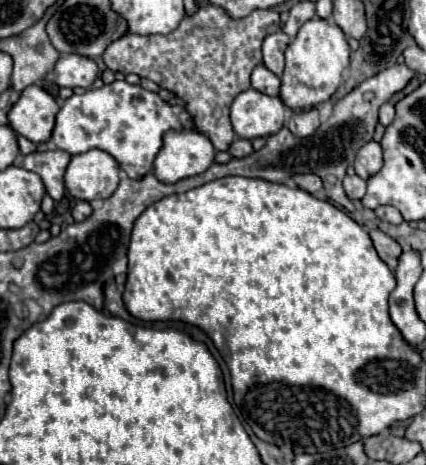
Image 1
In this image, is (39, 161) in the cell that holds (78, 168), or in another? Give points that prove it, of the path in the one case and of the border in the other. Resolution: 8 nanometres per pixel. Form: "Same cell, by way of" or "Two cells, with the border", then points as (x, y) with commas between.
Two cells, with the border (68, 194), (67, 188), (65, 187), (64, 178), (66, 168), (68, 167), (68, 164), (71, 160), (71, 155)

